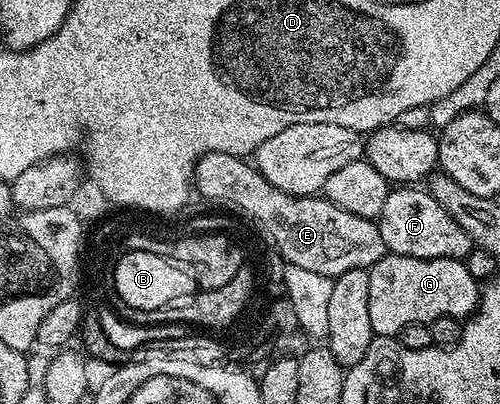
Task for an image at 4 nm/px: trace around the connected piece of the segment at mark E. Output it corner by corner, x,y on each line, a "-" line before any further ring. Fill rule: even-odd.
207,153
195,164
194,188
211,201
224,201
248,213
275,245
287,265
306,267
332,279
345,271
370,270
388,252
378,224
370,217
353,215
322,195
294,197
269,183
250,160
228,153

